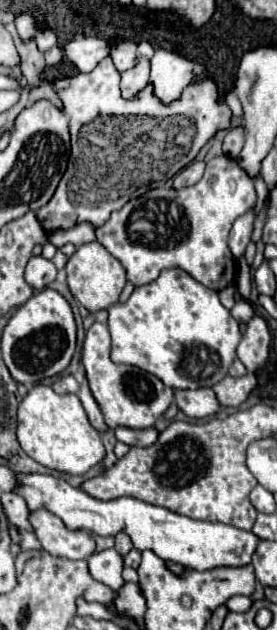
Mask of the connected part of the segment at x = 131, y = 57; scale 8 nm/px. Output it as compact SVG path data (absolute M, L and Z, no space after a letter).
M121 41L111 49L111 57L113 57L113 63L117 67L119 73L123 71L129 71L137 65L137 46L138 43L134 41Z

